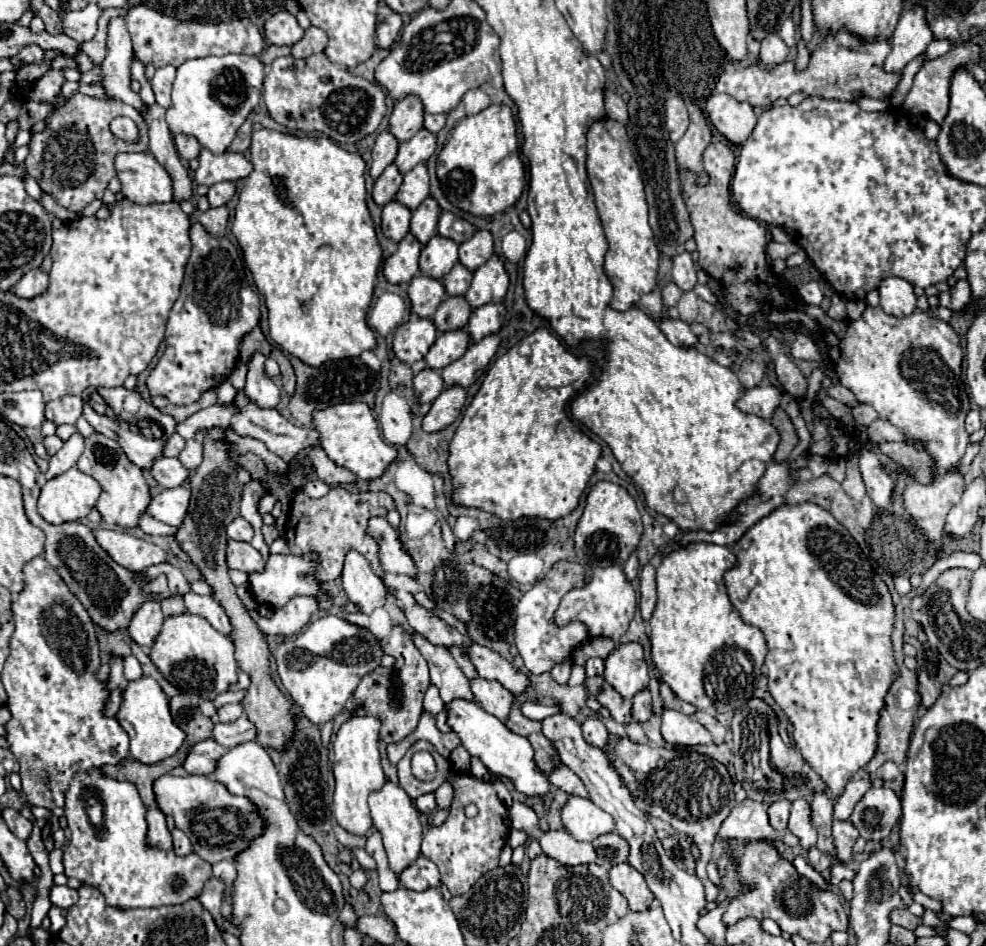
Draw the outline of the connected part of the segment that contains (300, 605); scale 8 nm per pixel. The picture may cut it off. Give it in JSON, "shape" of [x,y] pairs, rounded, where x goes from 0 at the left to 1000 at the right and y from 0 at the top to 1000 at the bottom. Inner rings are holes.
{"shape":[[[300,630],[288,643],[280,645],[276,653],[266,653],[260,645],[254,645],[254,651],[268,670],[298,672],[314,658],[314,651],[320,645],[323,636],[318,634],[318,630]]]}

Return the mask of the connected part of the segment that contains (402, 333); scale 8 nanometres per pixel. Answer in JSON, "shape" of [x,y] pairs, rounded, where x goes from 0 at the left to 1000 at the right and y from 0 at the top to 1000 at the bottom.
{"shape":[[[418,332],[414,340],[402,347],[398,370],[402,378],[406,378],[412,385],[418,385],[434,374],[442,355],[444,349],[440,347],[440,340],[436,336],[424,336]]]}

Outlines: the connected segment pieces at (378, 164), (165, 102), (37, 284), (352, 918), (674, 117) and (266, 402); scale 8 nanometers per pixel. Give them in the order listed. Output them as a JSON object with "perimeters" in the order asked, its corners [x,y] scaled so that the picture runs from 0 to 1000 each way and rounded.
{"perimeters":[[[[389,137],[383,142],[381,152],[377,156],[377,178],[375,178],[375,186],[383,188],[394,173],[400,171],[402,161],[404,161],[404,148],[396,137]]],[[[166,70],[166,72],[160,72],[156,82],[154,82],[156,101],[158,101],[158,108],[164,114],[172,114],[172,97],[174,97],[176,80],[178,80],[178,72],[176,70]]],[[[32,283],[30,288],[26,288],[26,292],[22,292],[22,296],[18,296],[18,300],[14,300],[12,309],[22,315],[34,315],[43,311],[47,304],[49,304],[49,290],[43,288],[43,283]]],[[[351,956],[351,958],[347,960],[347,964],[345,964],[343,970],[345,970],[347,979],[351,979],[351,981],[361,981],[361,977],[363,977],[363,968],[361,968],[361,964],[357,962],[355,956]]],[[[690,101],[675,106],[675,137],[680,140],[680,148],[688,150],[698,135],[698,116]]],[[[264,372],[256,374],[256,378],[252,383],[252,400],[249,400],[247,414],[262,429],[278,431],[282,427],[282,423],[284,423],[284,412],[276,404],[276,400],[270,395],[268,383],[270,383],[268,374],[264,374]]]]}

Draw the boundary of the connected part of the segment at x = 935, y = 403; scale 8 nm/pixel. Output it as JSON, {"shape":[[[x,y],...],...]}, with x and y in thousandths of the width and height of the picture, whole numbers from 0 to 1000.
{"shape":[[[813,321],[811,328],[815,328],[822,336],[830,338],[836,351],[836,359],[840,366],[842,381],[848,389],[850,400],[854,402],[854,408],[858,408],[872,427],[882,427],[895,444],[901,444],[903,448],[911,450],[919,459],[919,469],[939,476],[945,486],[945,507],[943,512],[929,512],[921,510],[915,522],[917,537],[923,541],[927,554],[937,560],[941,569],[941,581],[943,586],[949,586],[955,579],[957,571],[963,571],[966,567],[957,560],[959,543],[961,539],[972,533],[976,518],[978,518],[978,503],[972,499],[974,484],[980,478],[980,471],[984,467],[984,461],[978,452],[980,438],[984,433],[984,421],[976,406],[976,378],[978,372],[974,368],[974,357],[968,351],[968,347],[947,334],[943,334],[937,328],[927,328],[923,334],[909,336],[899,332],[892,323],[878,326],[872,338],[854,338],[848,340],[840,336],[830,323],[817,323]]]}

